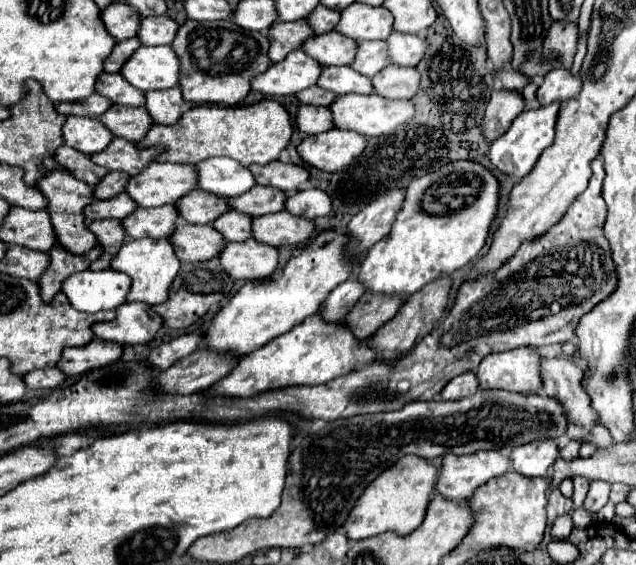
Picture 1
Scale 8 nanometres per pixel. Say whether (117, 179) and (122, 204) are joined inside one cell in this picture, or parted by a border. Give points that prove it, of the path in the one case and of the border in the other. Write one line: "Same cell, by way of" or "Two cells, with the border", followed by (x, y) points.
Two cells, with the border (96, 199), (106, 200), (109, 198), (113, 198), (113, 196), (117, 196), (117, 194), (120, 194), (121, 192), (125, 191)

